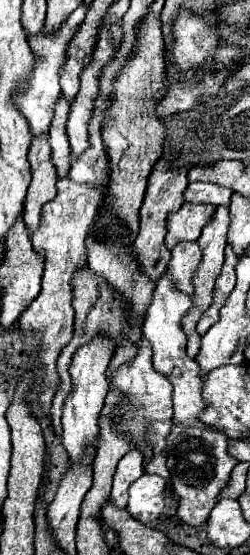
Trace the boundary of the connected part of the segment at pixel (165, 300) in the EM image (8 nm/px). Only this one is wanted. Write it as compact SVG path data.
M161 276L157 280L155 296L151 306L147 308L145 320L143 320L143 336L151 342L153 348L153 364L155 370L167 380L171 380L175 392L173 392L173 408L175 408L175 422L189 426L189 428L207 428L201 420L199 414L207 408L205 398L201 396L201 368L197 362L193 362L185 348L187 348L187 336L181 330L181 318L183 314L191 308L191 296L177 292L167 276Z

